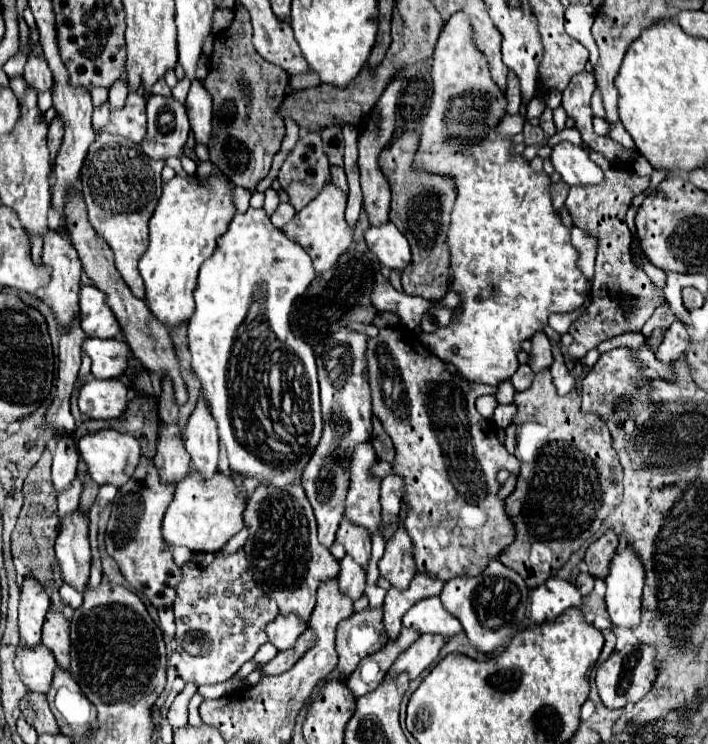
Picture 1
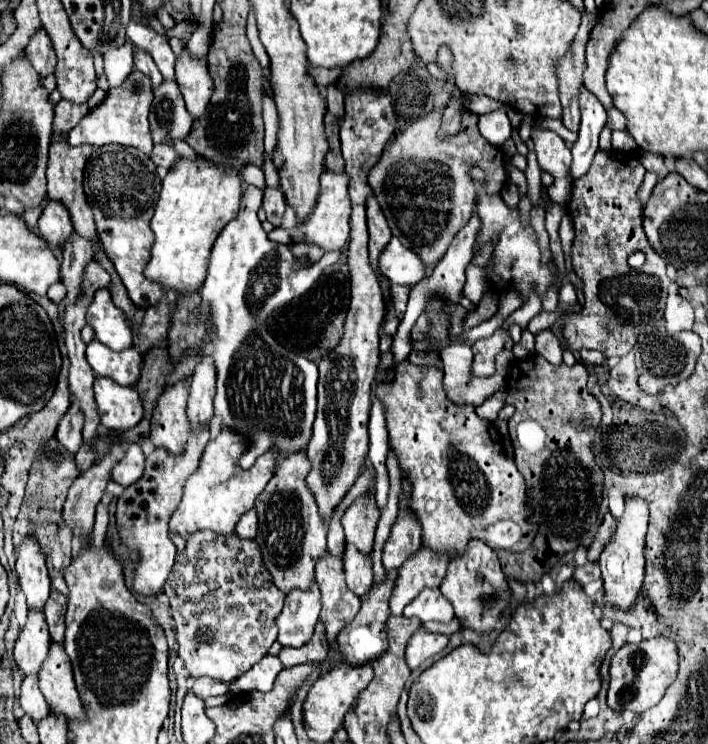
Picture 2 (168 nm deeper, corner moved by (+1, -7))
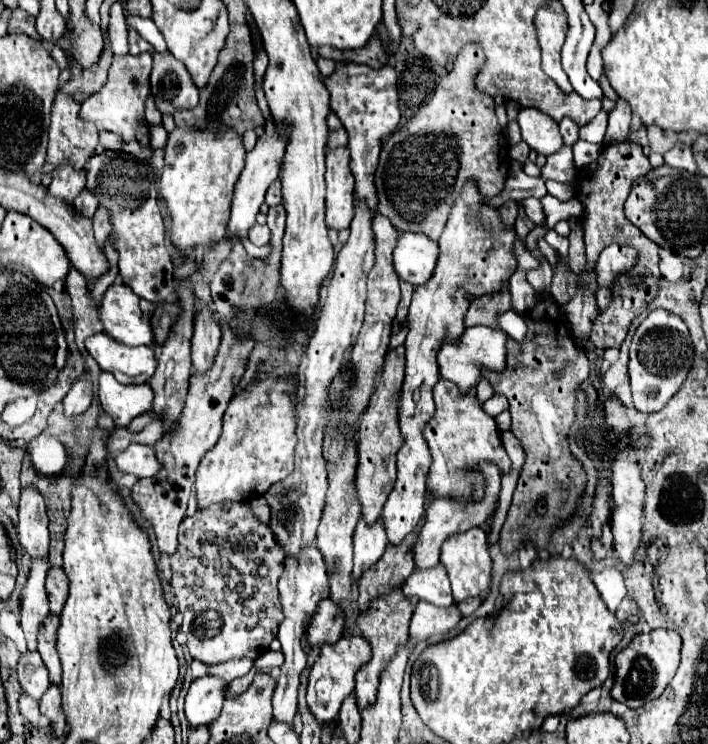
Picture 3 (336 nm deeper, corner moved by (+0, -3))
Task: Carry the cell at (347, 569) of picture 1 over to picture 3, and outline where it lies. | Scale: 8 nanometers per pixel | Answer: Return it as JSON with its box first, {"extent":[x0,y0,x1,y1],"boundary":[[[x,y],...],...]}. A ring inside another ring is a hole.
{"extent":[352,519,386,579],"boundary":[[[364,519],[358,521],[354,533],[354,571],[352,575],[360,579],[362,571],[372,567],[386,549],[386,529],[382,527],[382,519],[378,523],[368,525]]]}

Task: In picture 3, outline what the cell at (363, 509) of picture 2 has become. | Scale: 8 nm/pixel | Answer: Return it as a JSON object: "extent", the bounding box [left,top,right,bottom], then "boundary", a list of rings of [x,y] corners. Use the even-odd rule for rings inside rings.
{"extent":[356,345,404,523],"boundary":[[[398,345],[388,351],[386,363],[376,385],[374,395],[362,415],[358,427],[358,473],[356,473],[356,489],[362,503],[362,515],[368,523],[374,523],[382,515],[382,507],[394,487],[396,481],[396,453],[402,447],[402,433],[398,429],[398,391],[404,379],[404,345]]]}

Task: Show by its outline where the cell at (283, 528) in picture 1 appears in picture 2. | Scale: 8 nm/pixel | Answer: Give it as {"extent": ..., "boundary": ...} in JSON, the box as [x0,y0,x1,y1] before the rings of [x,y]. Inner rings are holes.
{"extent":[255,453,327,595],"boundary":[[[295,453],[279,461],[273,479],[255,501],[259,531],[257,545],[261,547],[261,563],[271,573],[273,583],[289,595],[293,589],[309,589],[315,575],[315,565],[321,555],[327,553],[327,527],[319,517],[317,503],[305,485],[305,477],[311,469],[305,453]]]}

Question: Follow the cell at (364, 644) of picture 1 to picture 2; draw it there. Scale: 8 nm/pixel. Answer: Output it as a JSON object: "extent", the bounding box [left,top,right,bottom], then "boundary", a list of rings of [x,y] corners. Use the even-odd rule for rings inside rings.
{"extent":[337,577,393,665],"boundary":[[[391,577],[381,583],[381,585],[373,585],[371,591],[367,595],[361,597],[361,609],[357,613],[357,617],[345,625],[341,629],[341,633],[337,635],[337,647],[341,653],[341,659],[349,665],[367,665],[373,663],[375,659],[379,659],[385,651],[387,651],[387,619],[389,619],[389,595],[393,589],[393,581]]]}

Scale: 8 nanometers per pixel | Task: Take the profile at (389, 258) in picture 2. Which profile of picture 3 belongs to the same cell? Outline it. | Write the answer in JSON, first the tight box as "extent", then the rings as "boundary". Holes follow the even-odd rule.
{"extent":[394,233,438,287],"boundary":[[[404,233],[394,249],[394,269],[400,279],[414,287],[426,283],[434,273],[438,243],[422,233]]]}

